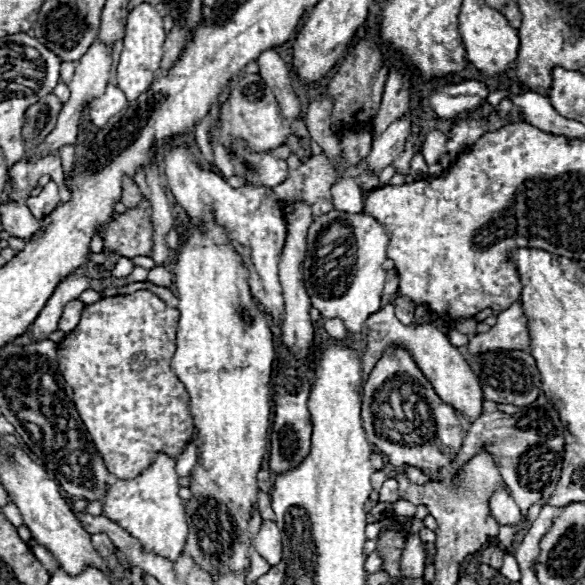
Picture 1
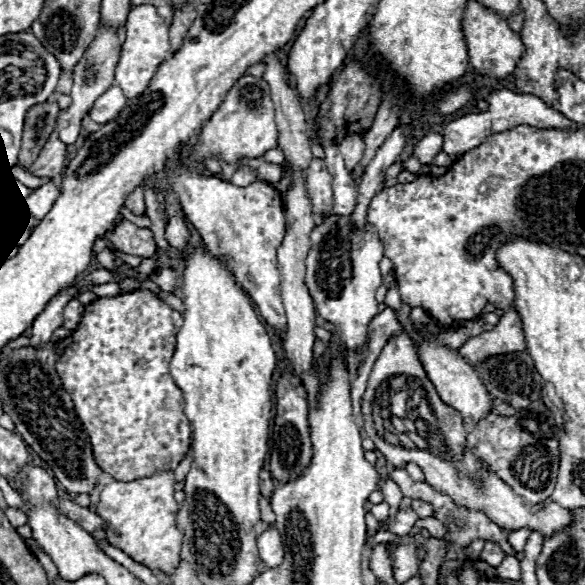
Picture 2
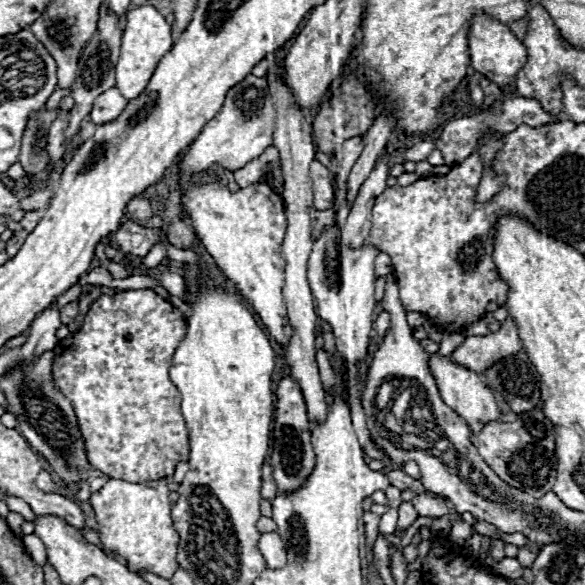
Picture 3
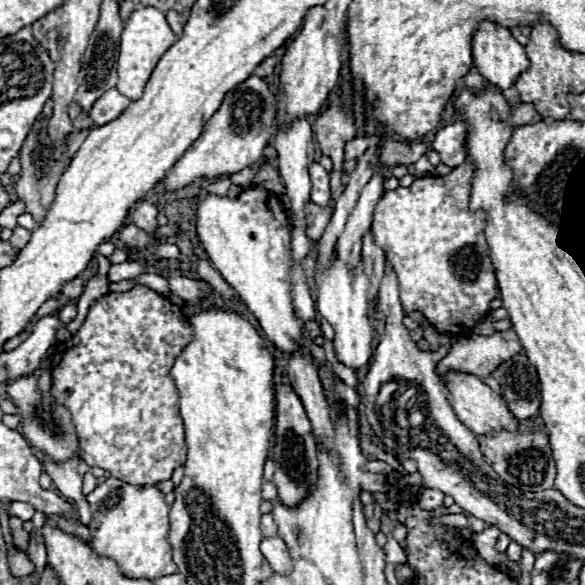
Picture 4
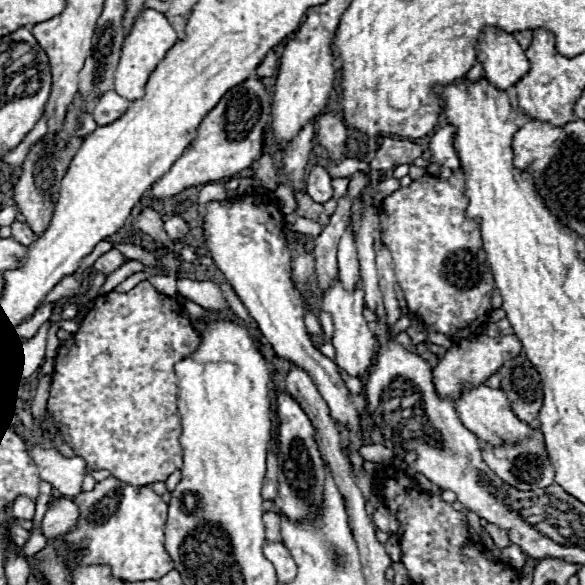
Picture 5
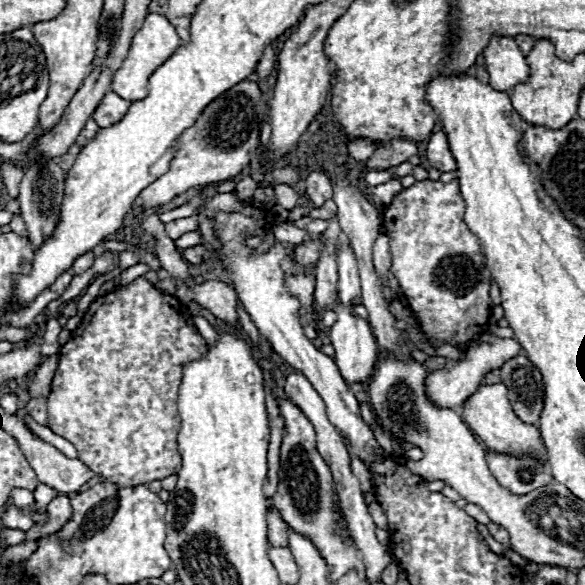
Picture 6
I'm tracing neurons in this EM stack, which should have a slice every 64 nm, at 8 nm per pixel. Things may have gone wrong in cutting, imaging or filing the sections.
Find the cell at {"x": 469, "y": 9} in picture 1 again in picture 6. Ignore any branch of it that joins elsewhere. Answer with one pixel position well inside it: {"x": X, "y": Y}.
{"x": 508, "y": 68}

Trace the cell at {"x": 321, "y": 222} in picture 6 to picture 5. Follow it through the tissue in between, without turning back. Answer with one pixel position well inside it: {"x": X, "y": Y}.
{"x": 294, "y": 221}

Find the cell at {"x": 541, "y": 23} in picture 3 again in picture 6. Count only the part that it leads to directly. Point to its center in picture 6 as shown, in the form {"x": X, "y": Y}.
{"x": 551, "y": 98}

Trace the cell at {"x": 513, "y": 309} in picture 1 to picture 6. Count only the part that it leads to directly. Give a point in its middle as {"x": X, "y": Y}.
{"x": 448, "y": 388}

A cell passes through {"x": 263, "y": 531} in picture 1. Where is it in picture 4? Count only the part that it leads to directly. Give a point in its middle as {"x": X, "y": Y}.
{"x": 275, "y": 551}

